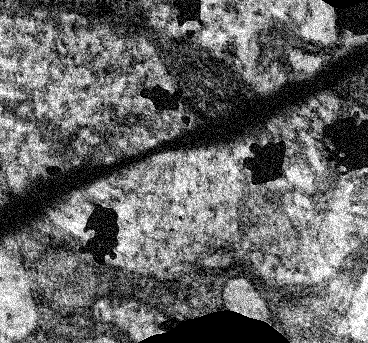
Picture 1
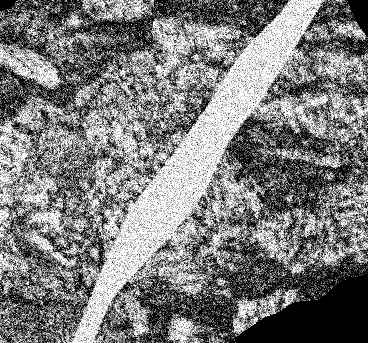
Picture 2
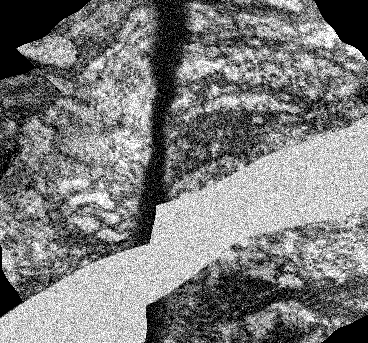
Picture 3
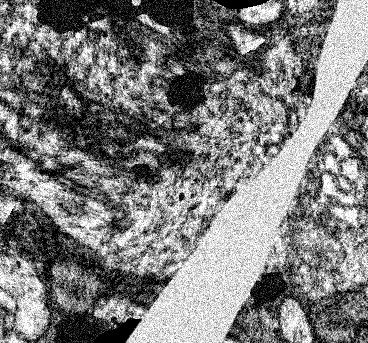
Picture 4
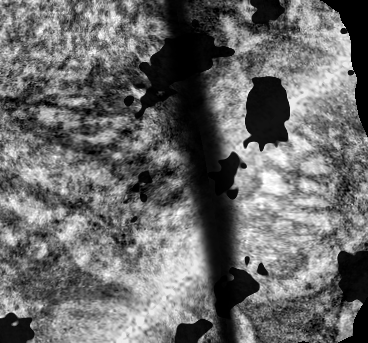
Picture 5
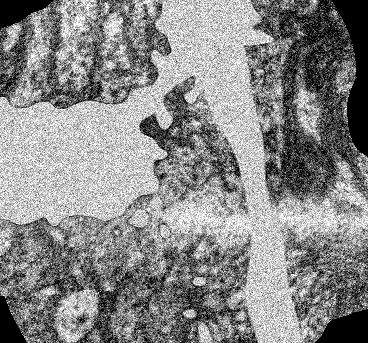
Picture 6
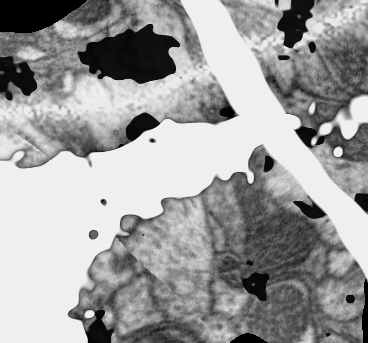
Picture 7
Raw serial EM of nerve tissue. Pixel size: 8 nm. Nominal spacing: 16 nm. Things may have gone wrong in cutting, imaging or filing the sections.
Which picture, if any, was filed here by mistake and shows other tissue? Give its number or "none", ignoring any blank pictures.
7

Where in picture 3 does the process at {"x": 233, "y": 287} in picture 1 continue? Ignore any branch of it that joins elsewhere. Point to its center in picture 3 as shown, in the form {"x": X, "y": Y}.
{"x": 50, "y": 51}

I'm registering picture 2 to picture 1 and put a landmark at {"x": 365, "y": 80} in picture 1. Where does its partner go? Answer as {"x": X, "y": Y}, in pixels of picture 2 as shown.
{"x": 34, "y": 324}

